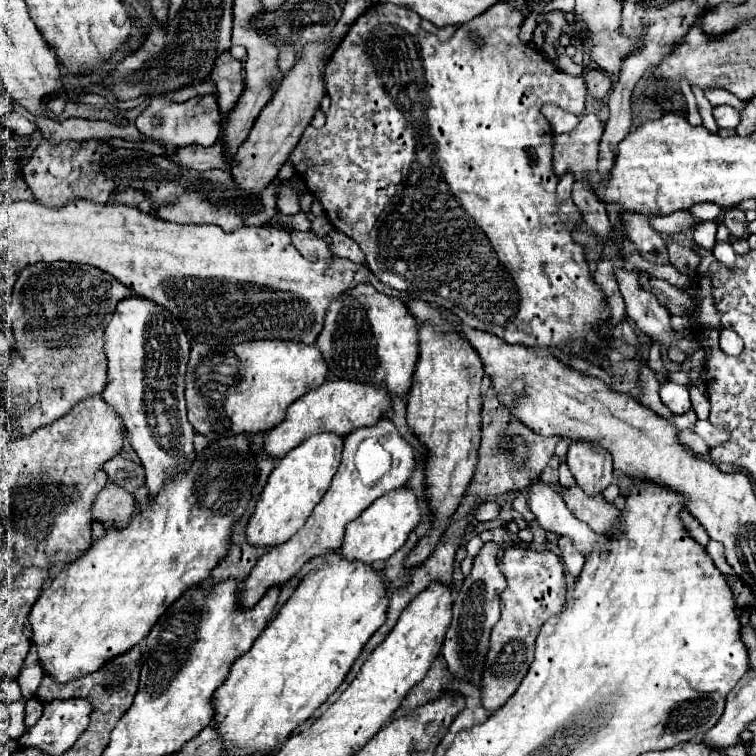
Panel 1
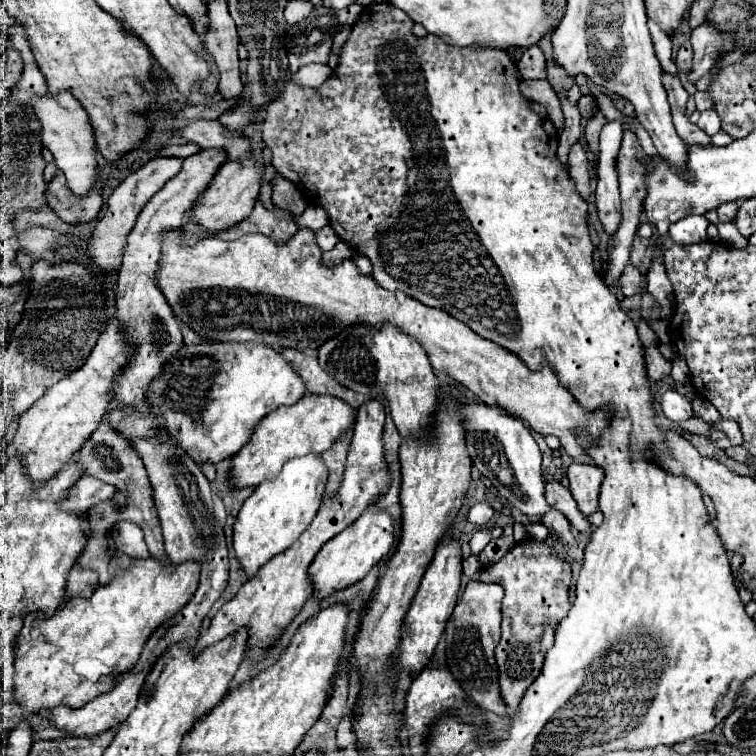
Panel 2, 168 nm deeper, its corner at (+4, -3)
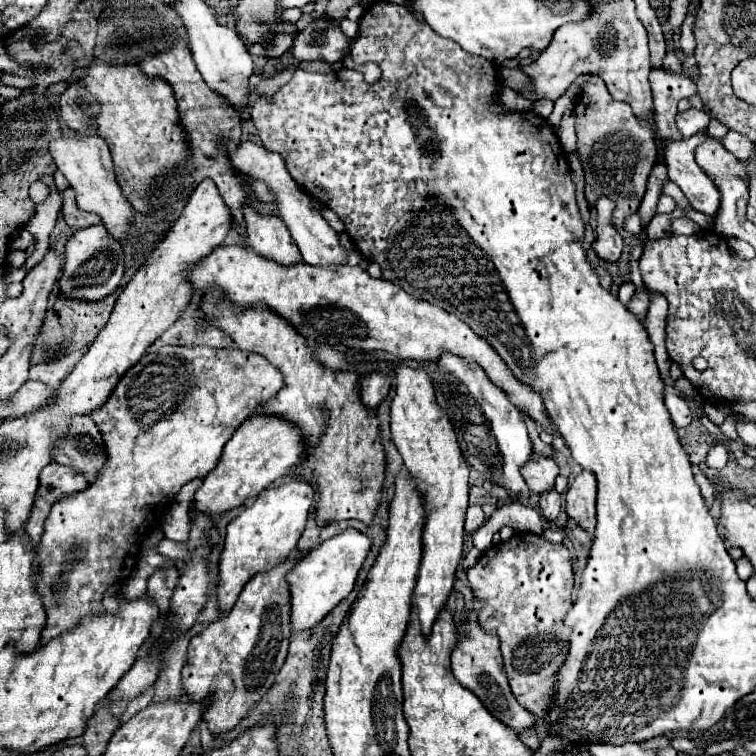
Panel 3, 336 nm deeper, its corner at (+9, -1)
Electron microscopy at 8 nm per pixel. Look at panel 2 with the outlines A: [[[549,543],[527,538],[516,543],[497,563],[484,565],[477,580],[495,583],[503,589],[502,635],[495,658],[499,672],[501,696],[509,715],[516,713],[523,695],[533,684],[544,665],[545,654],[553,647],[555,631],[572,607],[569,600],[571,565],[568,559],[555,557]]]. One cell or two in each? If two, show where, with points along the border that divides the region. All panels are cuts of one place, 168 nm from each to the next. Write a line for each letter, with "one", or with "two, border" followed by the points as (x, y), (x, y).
A: one

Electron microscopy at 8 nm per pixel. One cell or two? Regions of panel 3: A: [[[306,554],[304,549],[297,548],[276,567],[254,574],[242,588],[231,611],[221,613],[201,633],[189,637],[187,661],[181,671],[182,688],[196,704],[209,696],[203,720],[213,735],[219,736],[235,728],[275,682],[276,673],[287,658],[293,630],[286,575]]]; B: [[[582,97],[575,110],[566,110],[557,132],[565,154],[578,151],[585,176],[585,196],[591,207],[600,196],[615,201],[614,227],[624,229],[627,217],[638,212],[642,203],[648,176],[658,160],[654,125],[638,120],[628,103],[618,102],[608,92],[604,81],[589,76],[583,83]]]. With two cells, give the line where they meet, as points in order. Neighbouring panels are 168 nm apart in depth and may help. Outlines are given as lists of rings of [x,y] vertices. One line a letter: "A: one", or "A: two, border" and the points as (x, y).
A: one
B: two, border (575, 110), (574, 131), (577, 149)

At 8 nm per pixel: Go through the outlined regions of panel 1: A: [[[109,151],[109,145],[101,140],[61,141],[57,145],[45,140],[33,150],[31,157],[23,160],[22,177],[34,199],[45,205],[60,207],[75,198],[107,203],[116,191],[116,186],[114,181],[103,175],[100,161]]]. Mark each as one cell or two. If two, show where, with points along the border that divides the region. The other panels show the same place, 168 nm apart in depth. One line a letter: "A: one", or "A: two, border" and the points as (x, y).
A: one

